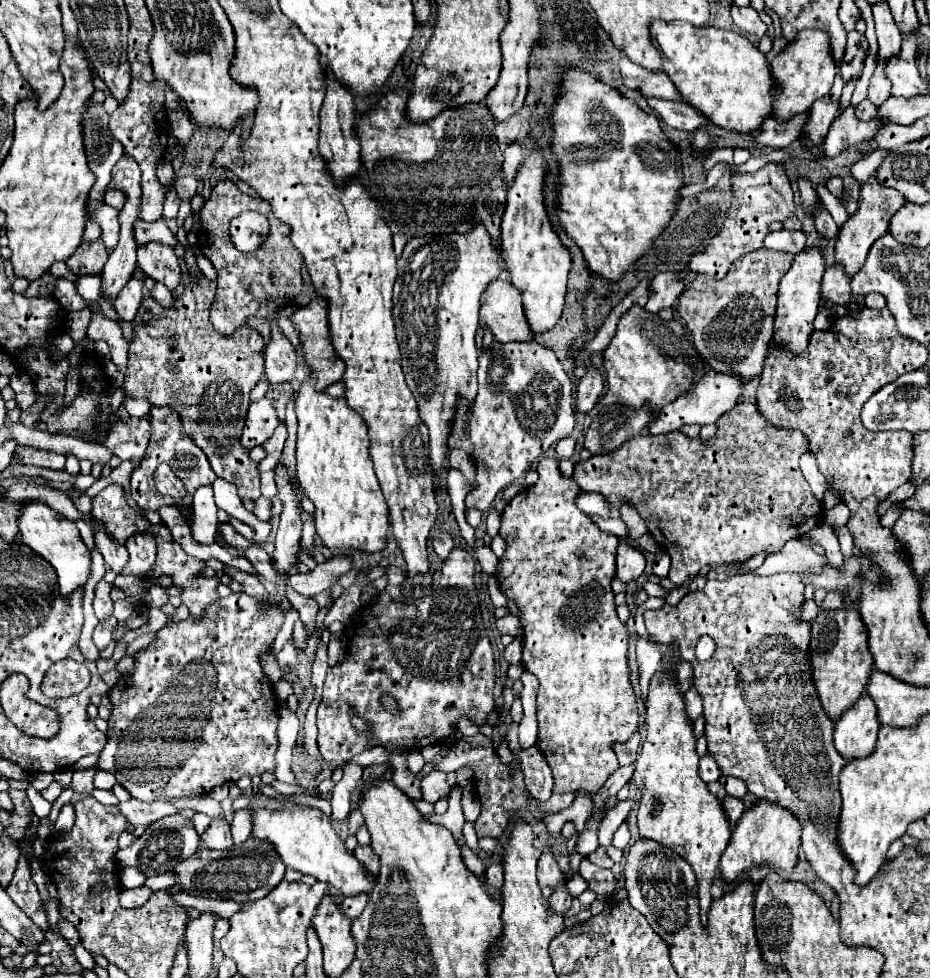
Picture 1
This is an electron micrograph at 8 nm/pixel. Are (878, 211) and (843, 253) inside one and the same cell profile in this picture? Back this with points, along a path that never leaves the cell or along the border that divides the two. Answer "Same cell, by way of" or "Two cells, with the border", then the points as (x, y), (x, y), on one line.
Same cell, by way of (852, 227)

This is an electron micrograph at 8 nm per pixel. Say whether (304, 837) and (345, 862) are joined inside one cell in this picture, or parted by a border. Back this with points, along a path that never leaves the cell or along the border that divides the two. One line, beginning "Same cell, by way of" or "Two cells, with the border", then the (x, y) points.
Same cell, by way of (307, 839)

